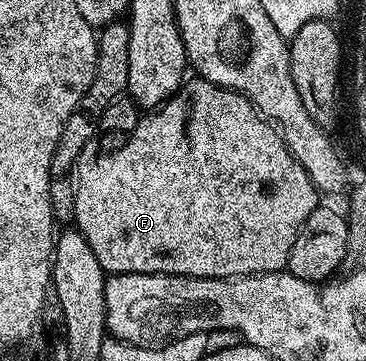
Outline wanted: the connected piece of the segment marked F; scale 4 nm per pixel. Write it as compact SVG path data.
M194 76L183 81L182 85L174 95L169 98L167 102L162 103L161 106L151 109L149 112L143 113L138 119L136 128L131 130L129 134L125 135L122 147L119 148L115 154L101 154L97 150L97 145L88 144L78 153L78 161L76 163L76 173L73 175L72 181L74 183L74 217L72 219L73 225L81 232L88 240L88 244L92 248L92 252L96 252L96 260L100 260L102 269L106 271L107 275L112 274L179 274L180 276L188 276L189 278L232 278L241 276L243 274L267 274L273 270L280 270L285 267L288 256L292 252L292 244L296 240L296 236L300 232L300 228L304 224L304 220L308 220L308 216L320 204L319 191L315 190L312 180L304 172L304 168L297 162L297 160L290 155L290 150L282 142L282 135L278 133L277 129L271 123L265 121L261 114L251 106L243 94L237 94L234 90L228 88L220 88L216 84L212 84L208 80Z

